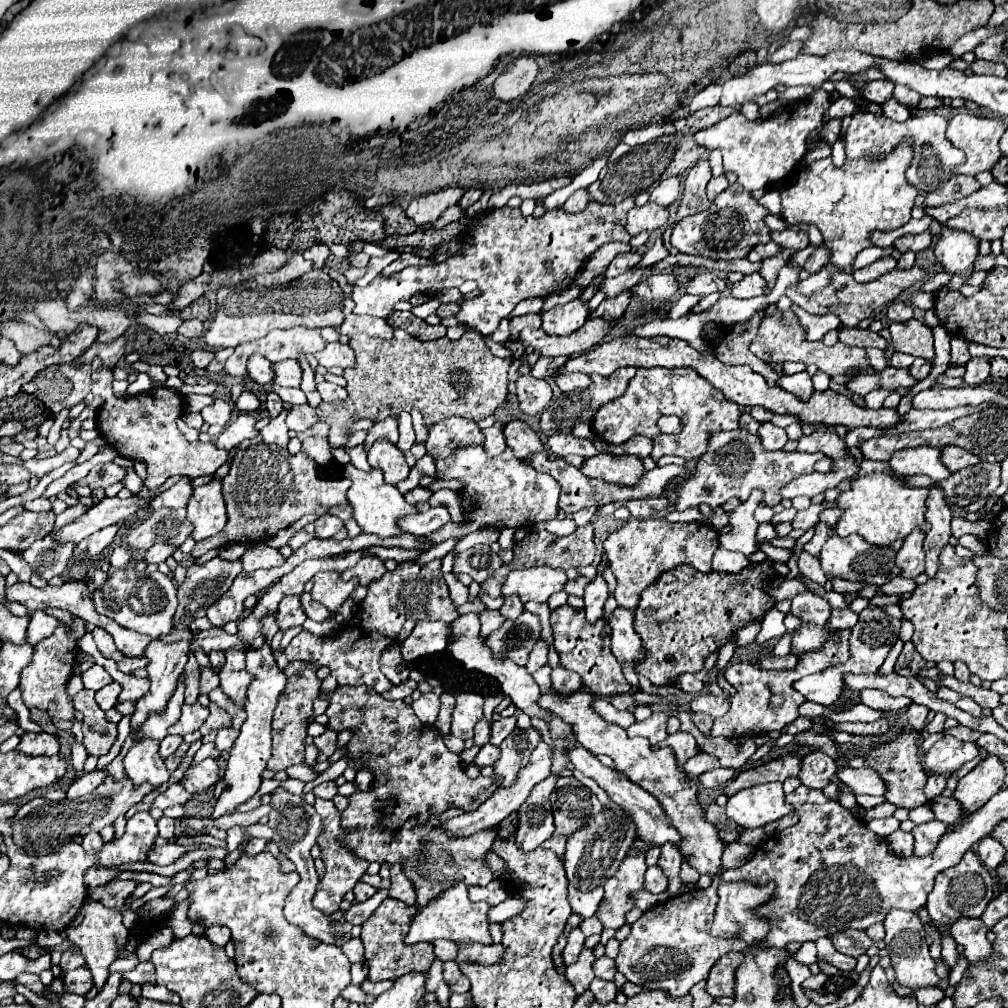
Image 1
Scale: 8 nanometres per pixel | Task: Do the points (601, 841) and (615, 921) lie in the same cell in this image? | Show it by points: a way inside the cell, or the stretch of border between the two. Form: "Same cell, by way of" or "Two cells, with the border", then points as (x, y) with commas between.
Two cells, with the border (595, 915), (599, 903), (604, 897), (604, 884), (614, 876), (617, 869), (620, 869), (620, 864), (622, 864), (624, 858), (630, 852)

